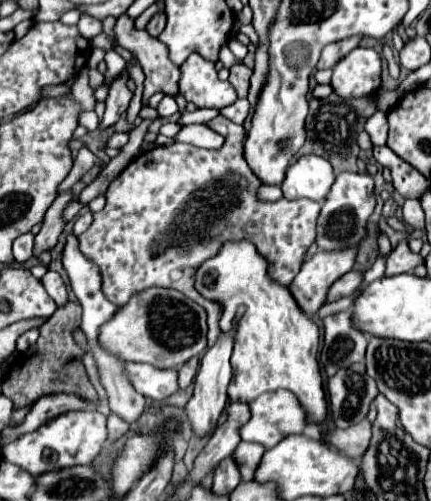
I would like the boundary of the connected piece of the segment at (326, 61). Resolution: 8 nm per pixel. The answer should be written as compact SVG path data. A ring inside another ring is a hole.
M350 37L350 39L342 39L326 45L318 61L318 69L332 69L342 57L346 57L354 47L358 47L358 43L360 43L360 37Z

